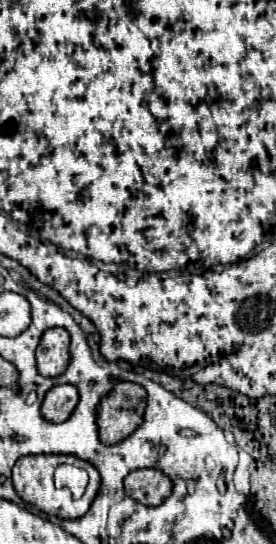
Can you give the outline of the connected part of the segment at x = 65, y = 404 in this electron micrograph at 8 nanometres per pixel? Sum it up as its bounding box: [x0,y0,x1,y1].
[42,384,80,422]

